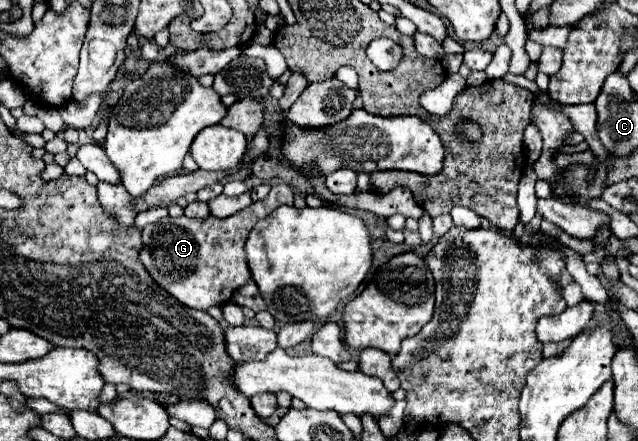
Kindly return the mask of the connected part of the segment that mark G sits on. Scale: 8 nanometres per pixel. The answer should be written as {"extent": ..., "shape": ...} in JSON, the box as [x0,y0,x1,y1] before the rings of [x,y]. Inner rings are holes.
{"extent":[140,184,294,310],"shape":[[[278,184],[272,186],[272,190],[268,192],[268,196],[260,202],[252,202],[248,208],[228,216],[228,218],[216,218],[216,216],[208,216],[204,220],[200,218],[188,218],[188,216],[166,216],[156,224],[148,224],[142,230],[142,250],[140,250],[140,262],[144,264],[144,268],[148,270],[148,274],[152,276],[152,280],[168,292],[168,296],[176,298],[182,306],[192,308],[192,310],[210,310],[212,306],[224,306],[232,300],[234,292],[238,288],[242,288],[252,276],[246,264],[246,250],[244,244],[248,240],[248,234],[252,232],[252,228],[256,226],[258,220],[266,218],[268,214],[272,214],[278,206],[282,204],[292,204],[294,200],[294,192],[288,184]]]}

